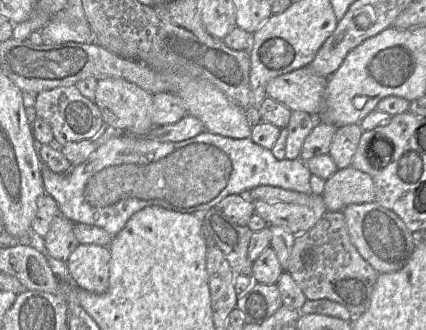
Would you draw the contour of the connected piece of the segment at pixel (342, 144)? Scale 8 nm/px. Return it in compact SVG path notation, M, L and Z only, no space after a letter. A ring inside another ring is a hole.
M359 123L337 127L328 154L338 169L343 169L351 165L363 131Z

